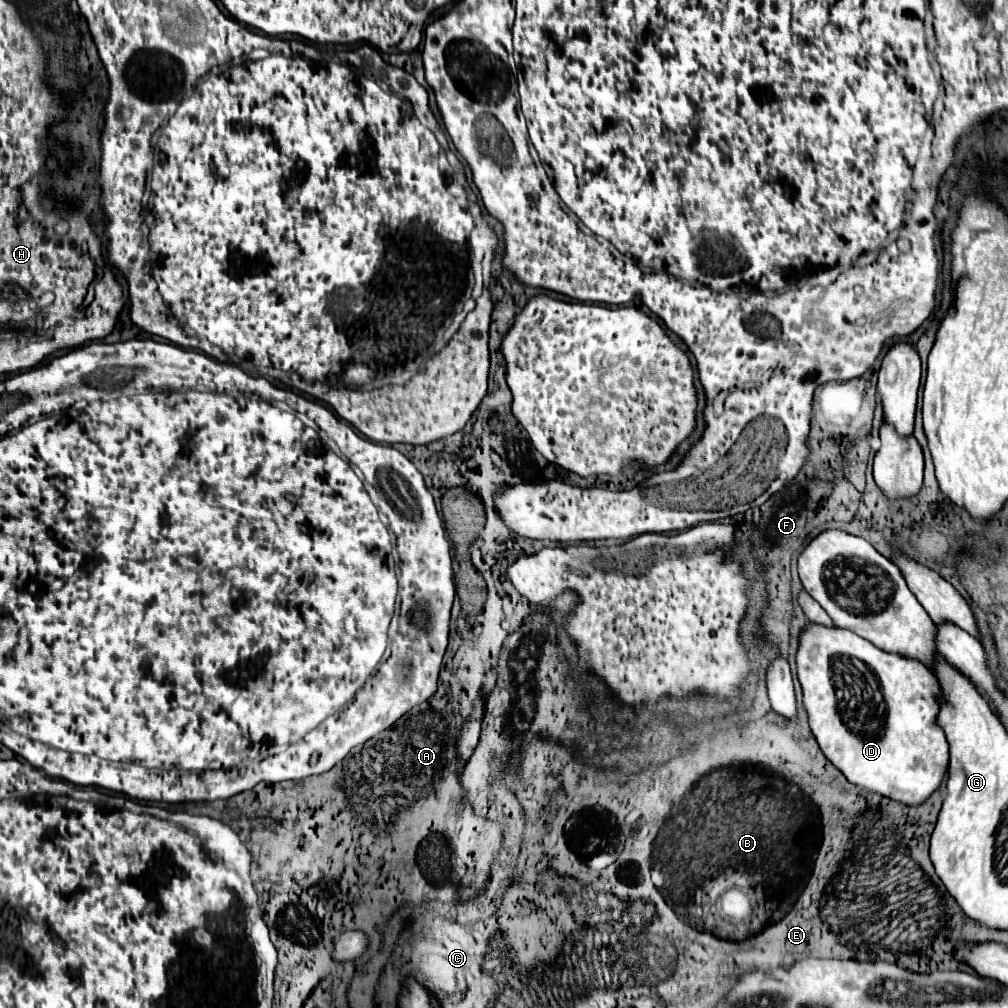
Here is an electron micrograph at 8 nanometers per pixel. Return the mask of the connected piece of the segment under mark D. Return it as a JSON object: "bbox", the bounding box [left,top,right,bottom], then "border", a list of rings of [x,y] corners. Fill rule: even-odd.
{"bbox":[795,621,949,805],"border":[[[807,621],[799,633],[795,661],[811,733],[823,755],[839,767],[851,783],[905,805],[919,805],[937,791],[949,765],[949,747],[943,729],[937,727],[939,685],[925,665],[907,661],[907,657],[895,657],[895,653],[883,653],[849,629],[825,627],[811,621]]]}

